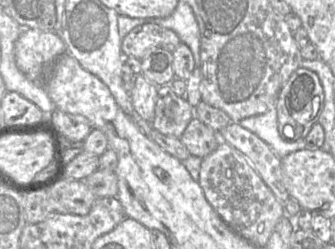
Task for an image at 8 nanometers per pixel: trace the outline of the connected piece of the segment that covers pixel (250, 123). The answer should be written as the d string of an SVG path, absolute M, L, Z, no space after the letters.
M272 107L263 114L242 119L238 124L266 142L280 159L292 152L307 148L303 138L288 142L281 137L276 107Z

